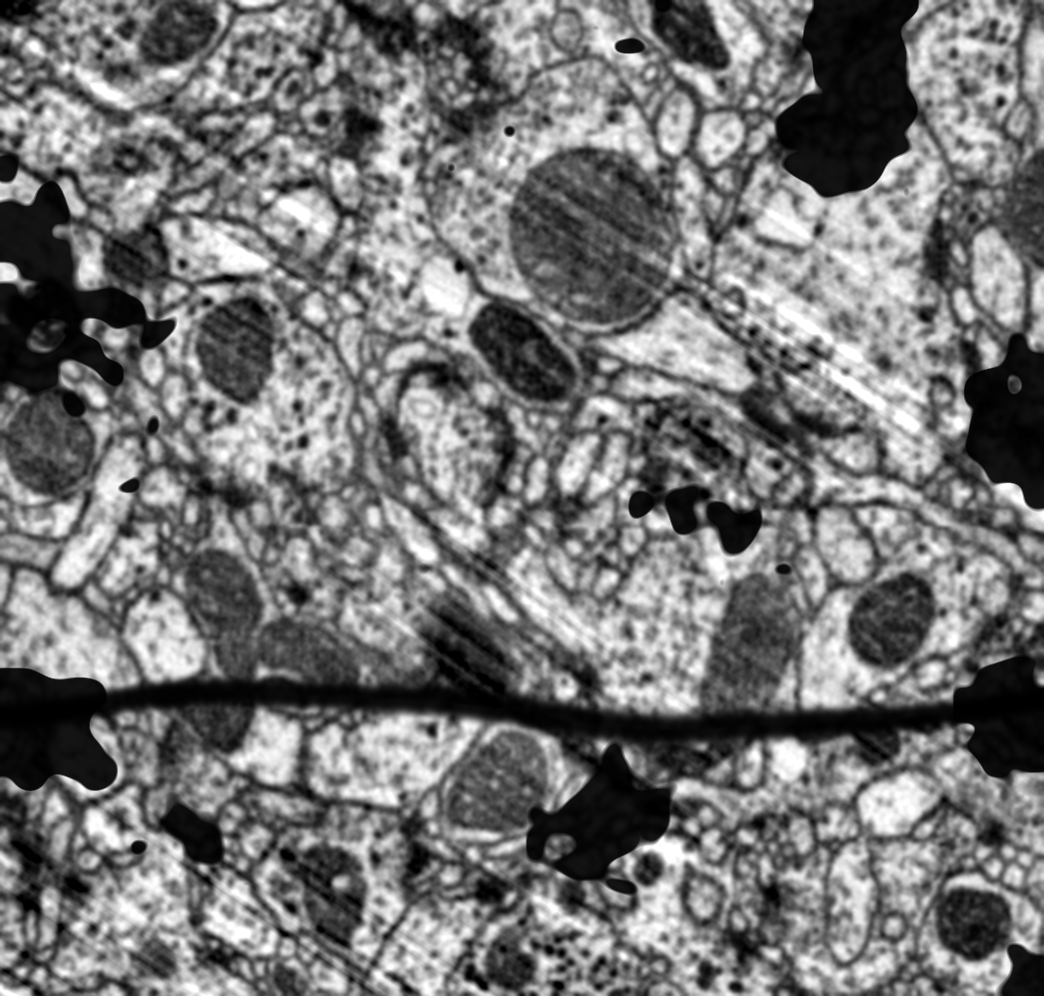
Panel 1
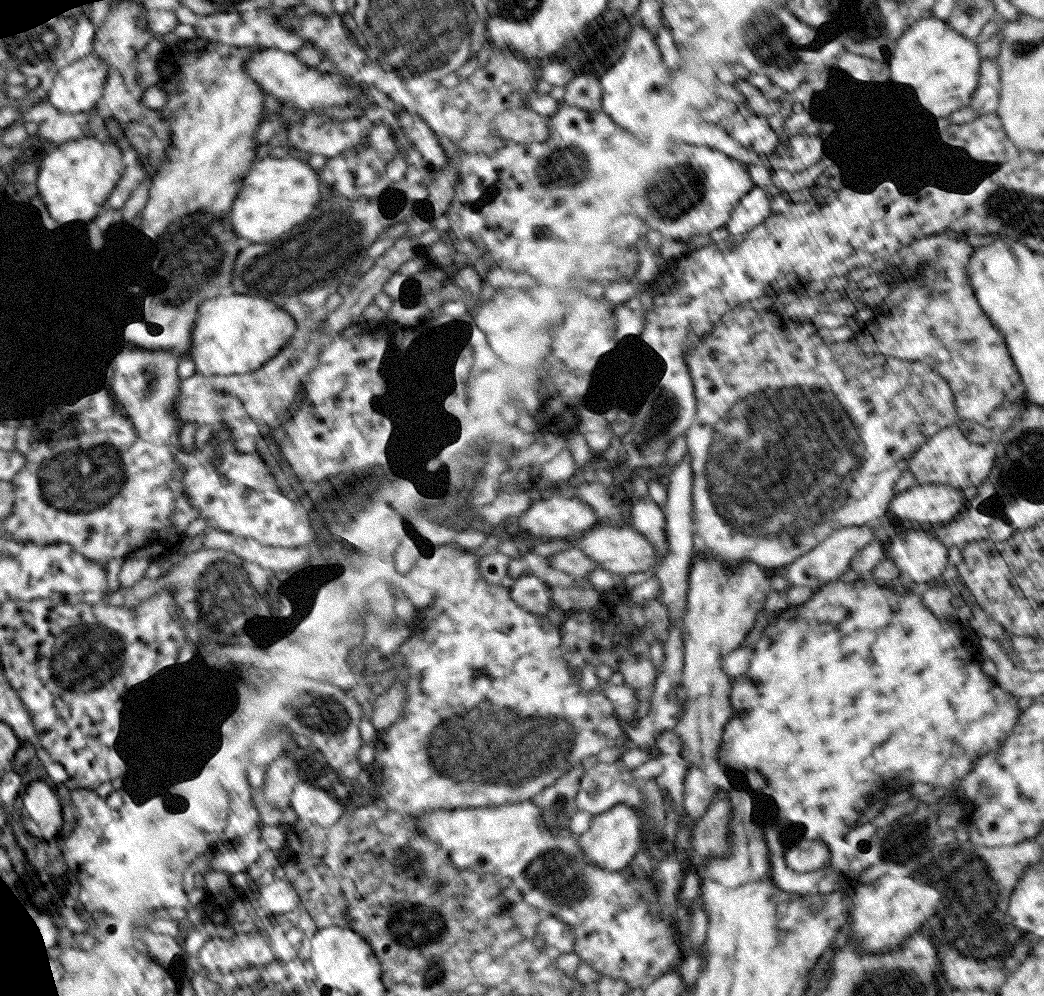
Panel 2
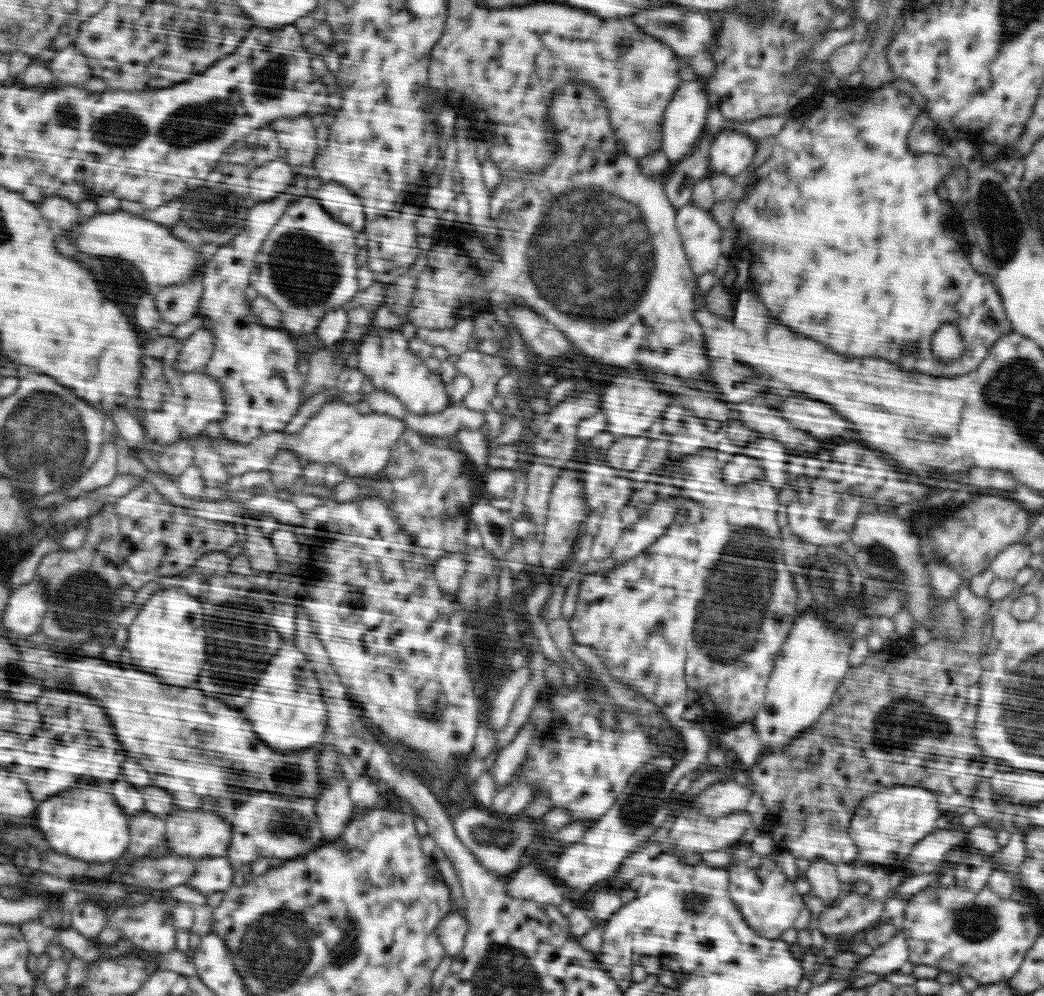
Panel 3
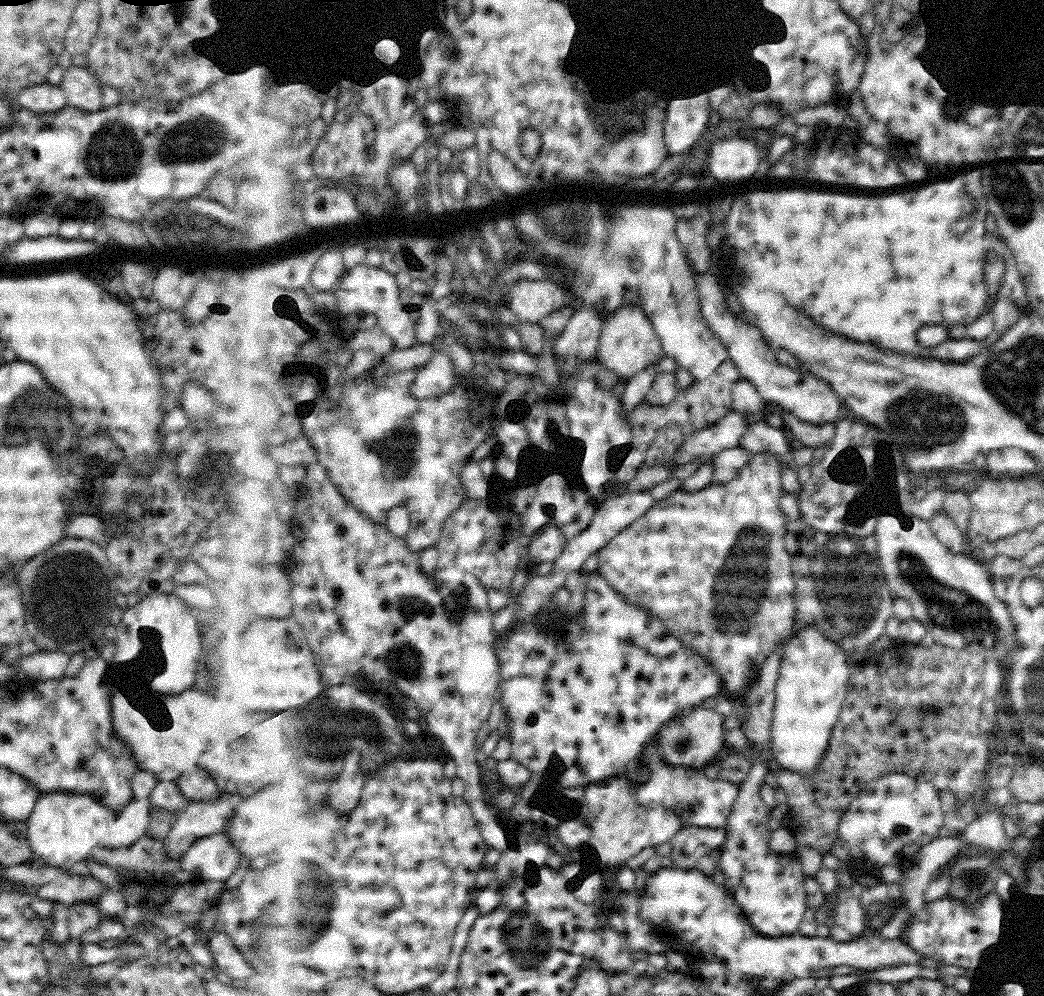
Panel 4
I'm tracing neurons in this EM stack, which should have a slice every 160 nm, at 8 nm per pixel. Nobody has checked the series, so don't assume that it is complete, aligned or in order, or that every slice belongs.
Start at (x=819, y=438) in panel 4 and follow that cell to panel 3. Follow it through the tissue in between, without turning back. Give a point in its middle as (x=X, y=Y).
(x=755, y=415)

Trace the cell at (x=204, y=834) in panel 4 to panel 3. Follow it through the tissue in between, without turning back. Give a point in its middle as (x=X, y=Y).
(x=193, y=835)

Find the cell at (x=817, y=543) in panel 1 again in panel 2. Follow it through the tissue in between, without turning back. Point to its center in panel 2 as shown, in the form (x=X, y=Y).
(x=614, y=838)

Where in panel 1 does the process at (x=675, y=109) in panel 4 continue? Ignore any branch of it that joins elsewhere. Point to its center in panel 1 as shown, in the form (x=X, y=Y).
(x=675, y=126)

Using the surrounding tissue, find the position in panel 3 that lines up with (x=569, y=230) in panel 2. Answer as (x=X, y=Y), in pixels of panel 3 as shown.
(x=287, y=369)

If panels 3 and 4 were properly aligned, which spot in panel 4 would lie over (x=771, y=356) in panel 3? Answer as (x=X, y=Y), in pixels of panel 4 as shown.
(x=781, y=340)

